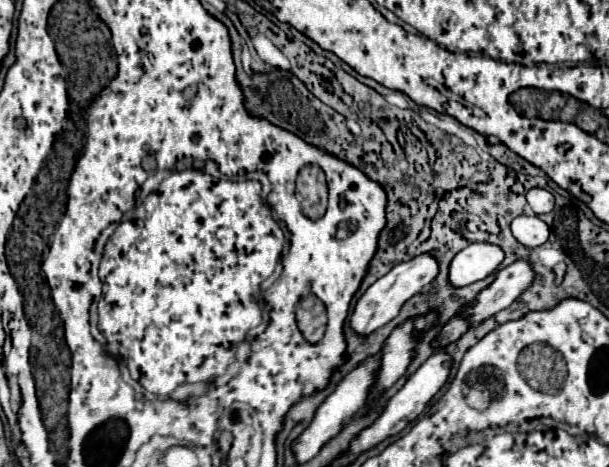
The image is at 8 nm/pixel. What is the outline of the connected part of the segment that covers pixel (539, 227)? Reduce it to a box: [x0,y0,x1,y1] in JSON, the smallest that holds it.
[510,216,550,248]

